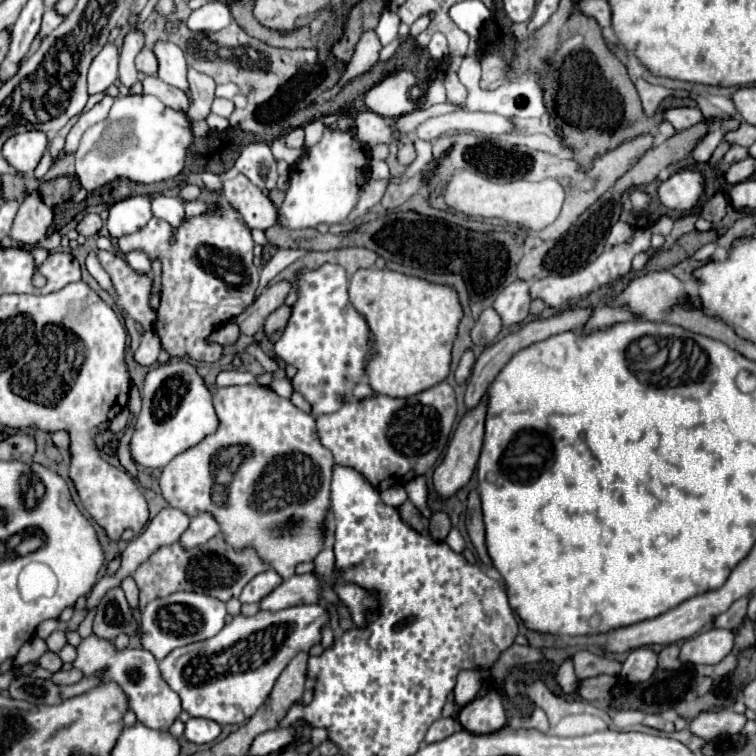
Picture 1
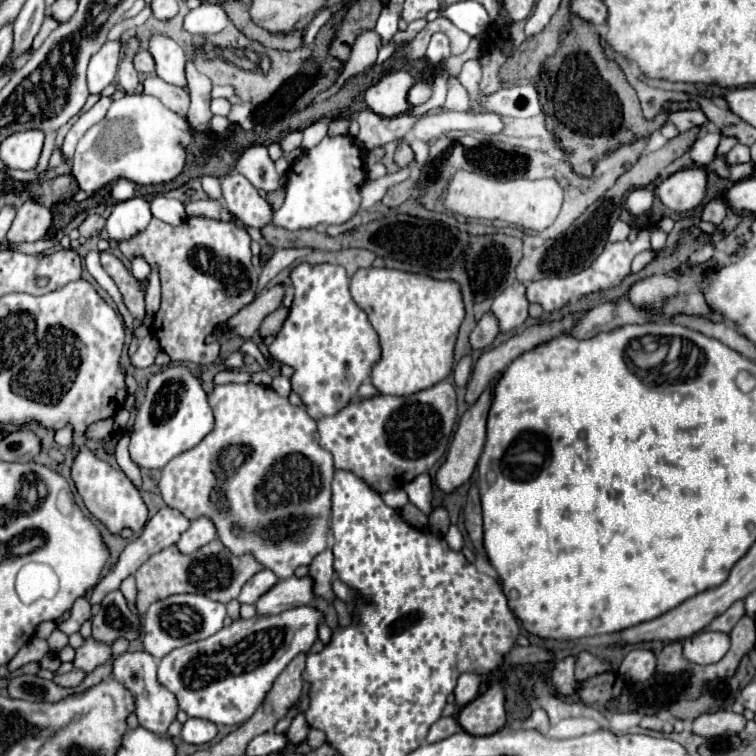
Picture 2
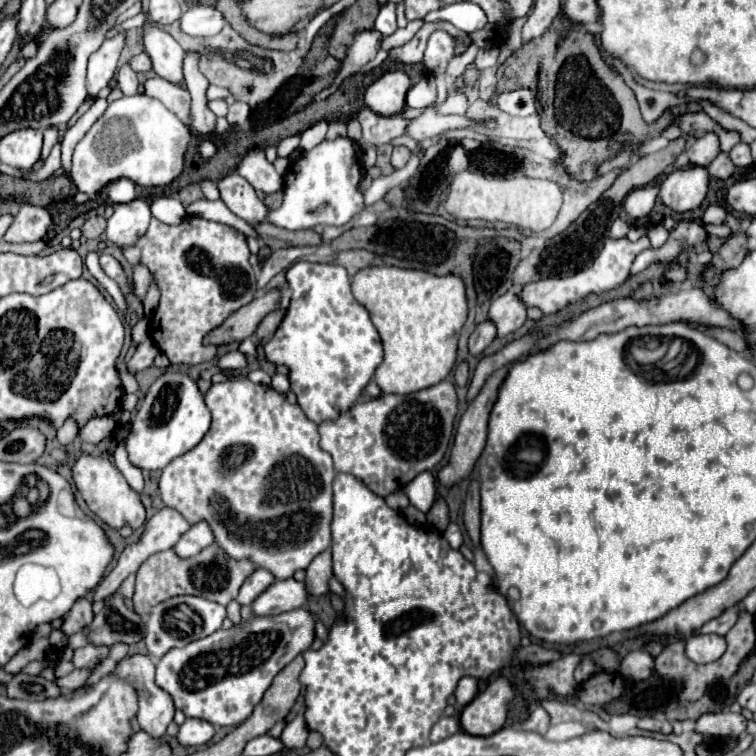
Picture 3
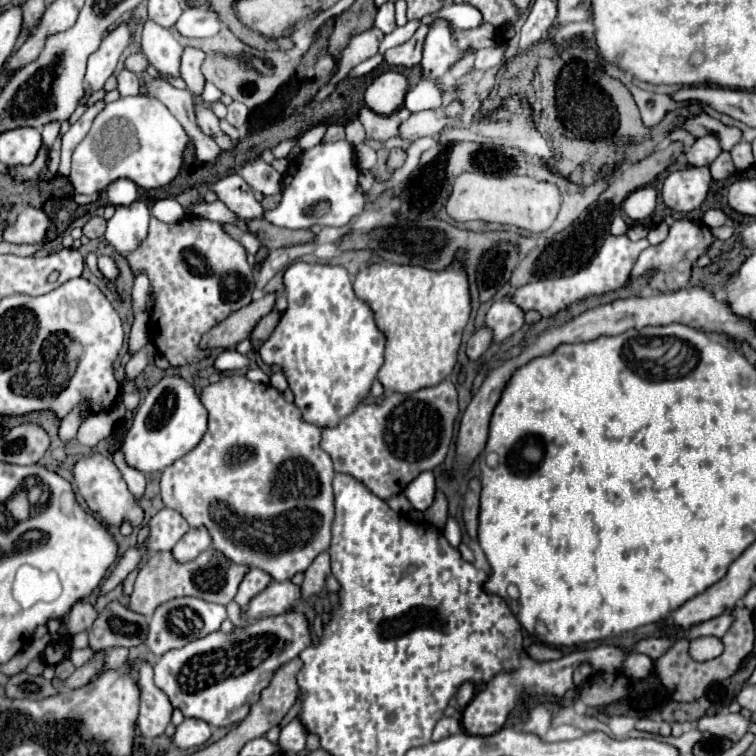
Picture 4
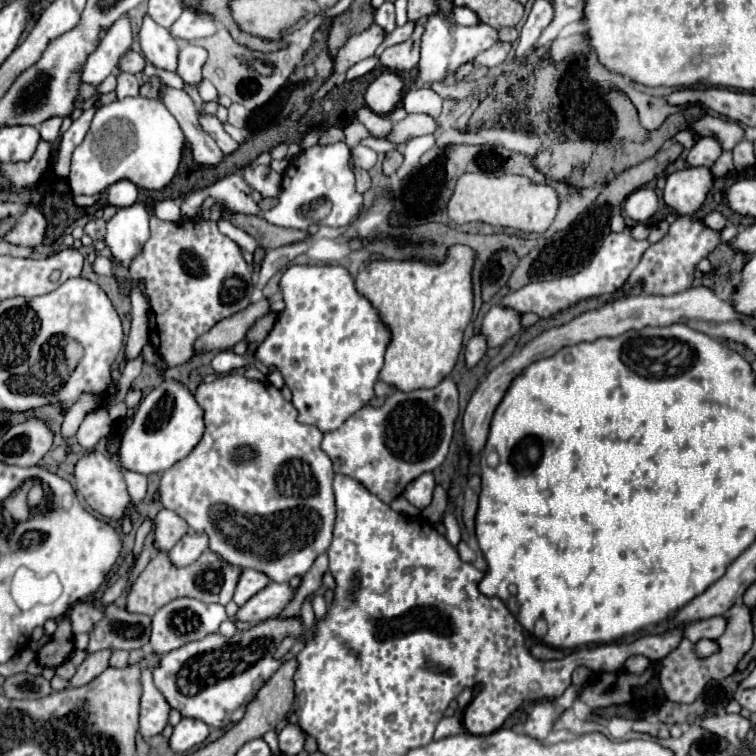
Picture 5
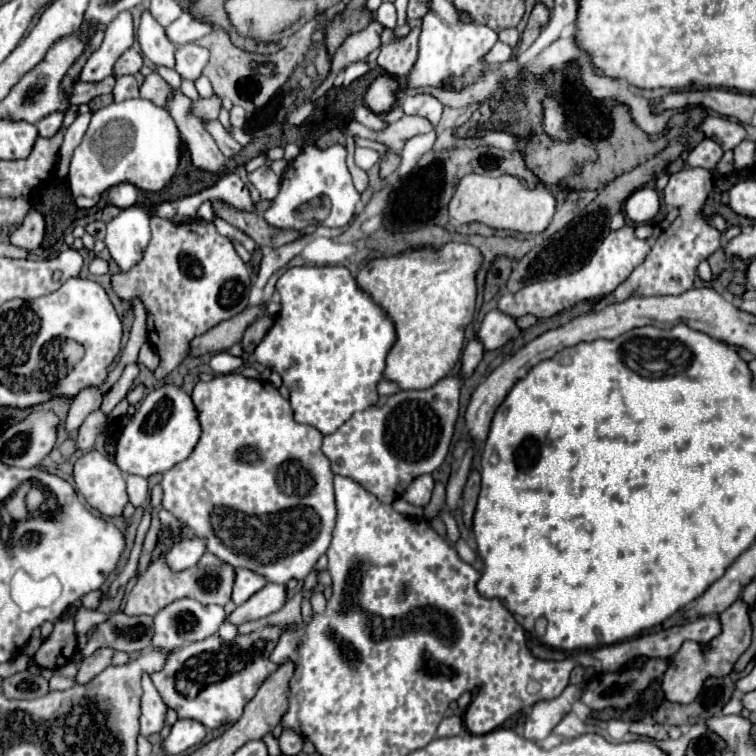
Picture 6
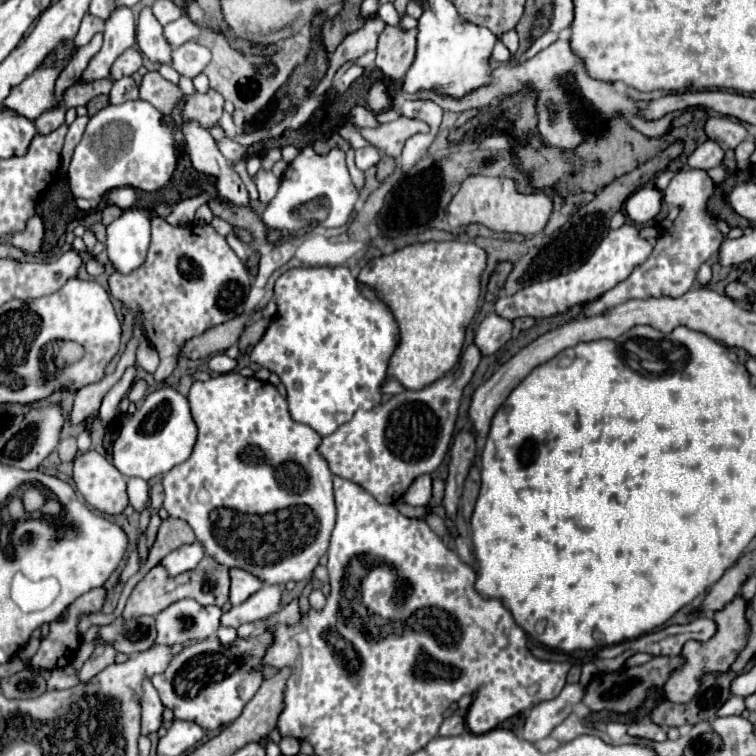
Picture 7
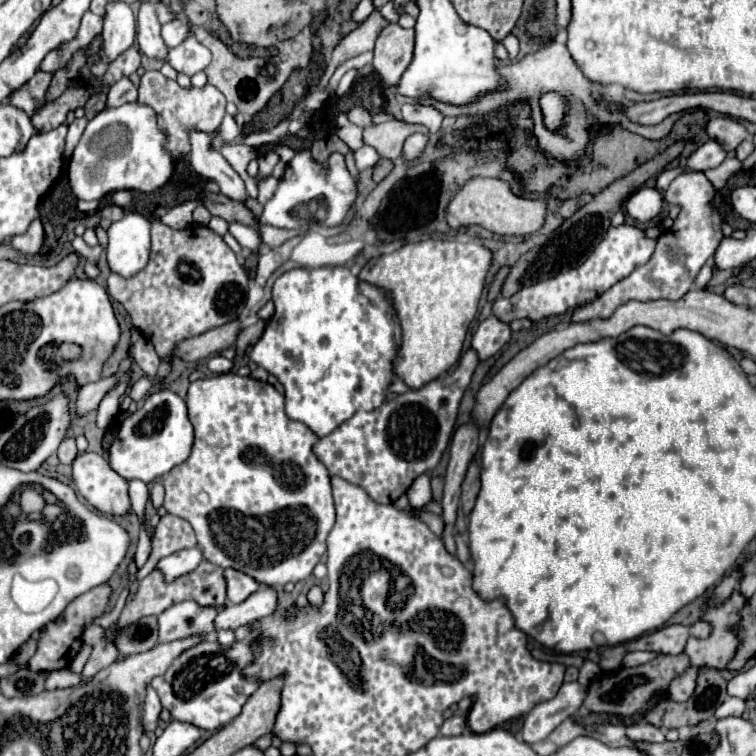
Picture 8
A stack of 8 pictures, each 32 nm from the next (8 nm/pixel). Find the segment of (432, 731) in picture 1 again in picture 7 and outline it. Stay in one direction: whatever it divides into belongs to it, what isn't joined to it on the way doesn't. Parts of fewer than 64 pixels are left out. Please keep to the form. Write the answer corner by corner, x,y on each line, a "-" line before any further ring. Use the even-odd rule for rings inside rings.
452,714
450,718
446,718
440,726
440,736
458,736
466,730
466,724
464,724
464,718
458,716
458,714

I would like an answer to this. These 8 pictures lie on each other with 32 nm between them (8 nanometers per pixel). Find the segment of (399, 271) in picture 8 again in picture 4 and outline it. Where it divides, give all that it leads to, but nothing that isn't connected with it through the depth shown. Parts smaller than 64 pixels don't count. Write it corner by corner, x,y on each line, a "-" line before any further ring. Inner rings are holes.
464,250
456,252
456,260
446,266
444,270
428,270
424,266
410,266
410,264
390,264
378,262
362,268
354,278
354,292
358,298
366,300
376,314
378,328
386,334
386,356
384,366
378,372
378,380
386,390
394,392
416,392
420,388
432,388
440,384
456,366
458,348
462,342
464,326
470,318
470,288
468,288
468,274
464,262

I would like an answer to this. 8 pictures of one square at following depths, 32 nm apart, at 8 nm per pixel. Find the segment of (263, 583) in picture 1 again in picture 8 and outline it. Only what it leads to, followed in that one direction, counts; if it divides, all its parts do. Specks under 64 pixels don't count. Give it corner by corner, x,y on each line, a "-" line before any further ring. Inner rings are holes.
234,568
224,570
224,580
226,580
226,600
228,604
240,604
244,602
252,592
260,588
256,580
246,576
244,572
238,572

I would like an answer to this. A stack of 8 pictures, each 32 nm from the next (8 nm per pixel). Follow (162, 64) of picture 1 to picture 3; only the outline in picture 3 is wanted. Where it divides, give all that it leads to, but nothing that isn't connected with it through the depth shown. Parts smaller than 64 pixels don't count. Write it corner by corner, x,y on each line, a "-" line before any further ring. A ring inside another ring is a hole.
146,24
142,42
144,42
144,52
152,60
152,68
158,76
174,84
184,80
180,72
184,50
166,30
162,30
156,24

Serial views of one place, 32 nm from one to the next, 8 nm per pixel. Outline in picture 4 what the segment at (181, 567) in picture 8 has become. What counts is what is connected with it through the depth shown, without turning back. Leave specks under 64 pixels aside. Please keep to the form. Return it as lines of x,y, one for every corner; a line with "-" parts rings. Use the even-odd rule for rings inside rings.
192,528
172,548
172,556
174,556
176,562
186,564
186,562
194,560
206,548
210,548
210,536
208,536
208,532
204,532
204,528

